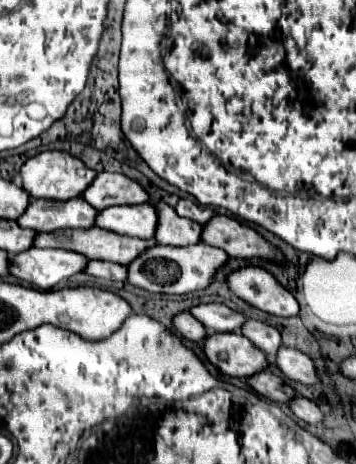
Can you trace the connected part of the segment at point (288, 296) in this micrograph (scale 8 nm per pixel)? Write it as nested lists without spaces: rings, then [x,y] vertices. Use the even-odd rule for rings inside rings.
[[[261,266],[237,268],[227,274],[225,284],[231,294],[267,314],[297,316],[299,312],[295,296],[269,270]]]

